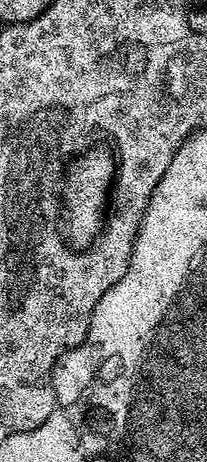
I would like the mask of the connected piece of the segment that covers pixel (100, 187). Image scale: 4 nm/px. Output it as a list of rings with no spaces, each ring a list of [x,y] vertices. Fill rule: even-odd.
[[[94,147],[74,157],[73,163],[75,163],[75,165],[73,165],[72,168],[70,165],[70,167],[66,169],[65,183],[61,188],[61,204],[65,209],[65,224],[67,220],[65,239],[67,243],[76,250],[90,248],[96,236],[103,231],[105,213],[108,211],[109,197],[112,195],[113,185],[115,183],[115,165],[117,161],[114,155],[112,155],[108,149],[106,152],[103,148],[93,148]]]

